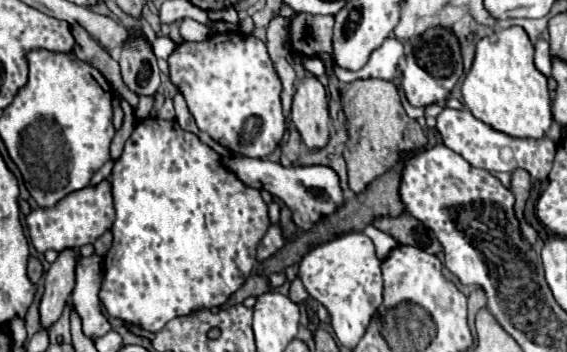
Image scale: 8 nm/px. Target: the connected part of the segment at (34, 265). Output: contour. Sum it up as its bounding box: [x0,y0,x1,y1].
[27,258,43,284]

